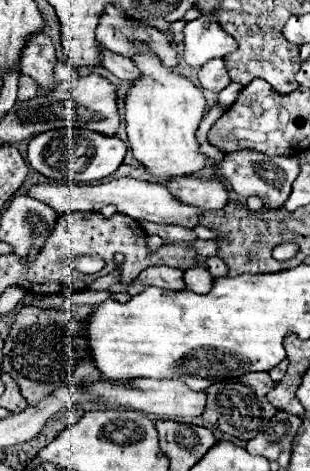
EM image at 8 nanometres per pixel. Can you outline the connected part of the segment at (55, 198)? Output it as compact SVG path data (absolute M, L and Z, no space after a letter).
M117 178L101 184L35 184L29 188L27 196L55 208L59 216L79 210L101 210L107 204L115 204L121 214L127 214L139 222L147 220L155 224L179 224L189 230L199 226L199 216L203 214L203 210L195 206L181 204L163 184L143 182L135 178Z

